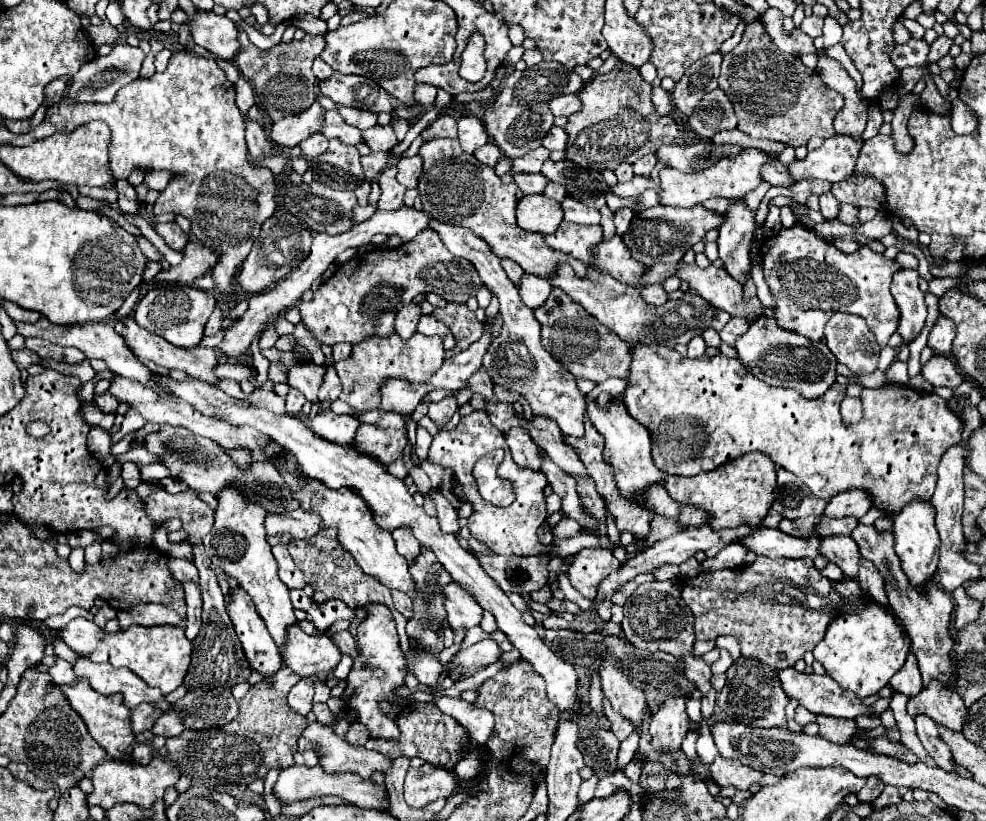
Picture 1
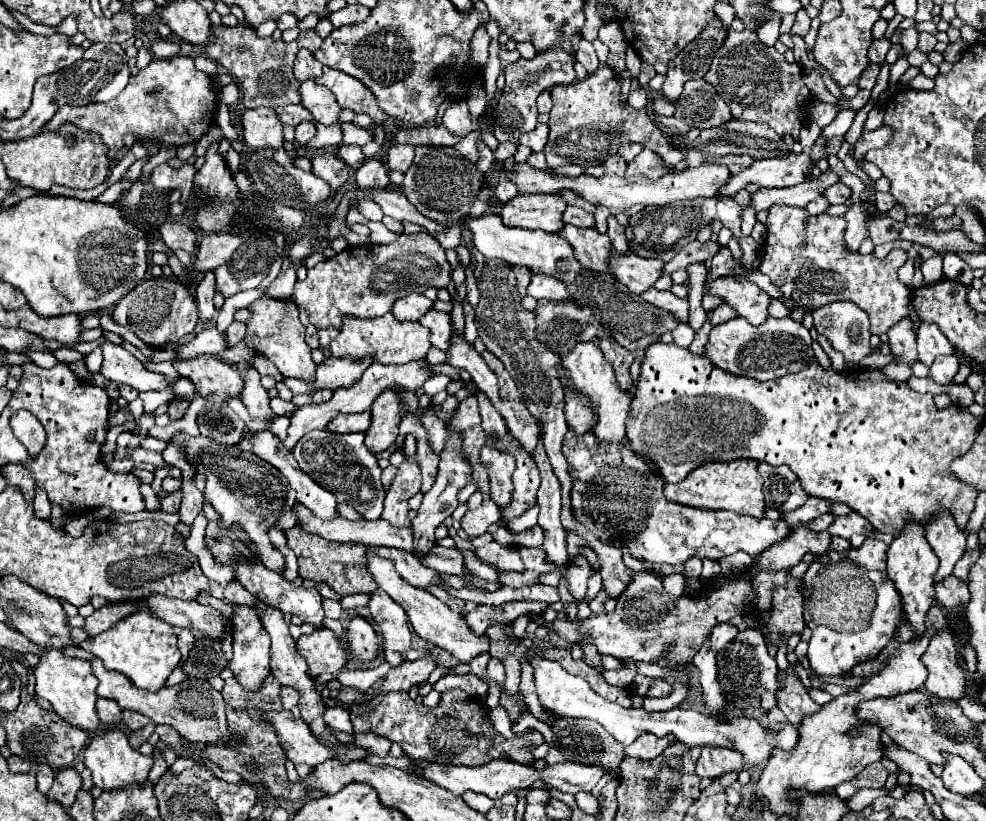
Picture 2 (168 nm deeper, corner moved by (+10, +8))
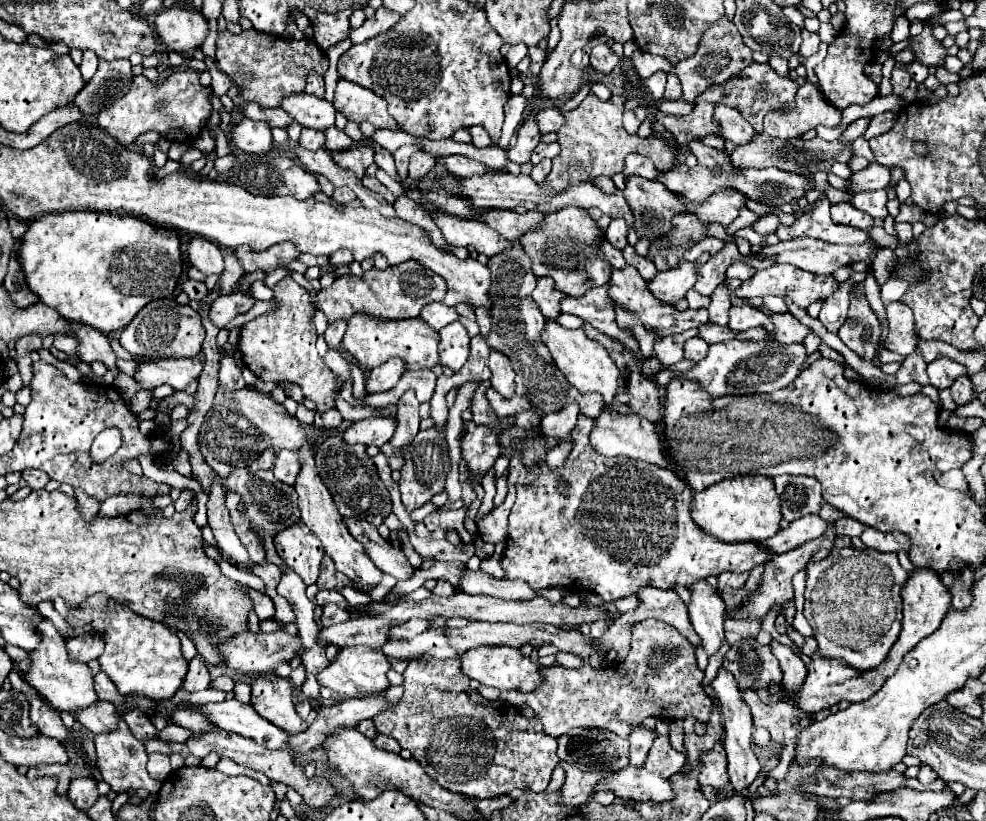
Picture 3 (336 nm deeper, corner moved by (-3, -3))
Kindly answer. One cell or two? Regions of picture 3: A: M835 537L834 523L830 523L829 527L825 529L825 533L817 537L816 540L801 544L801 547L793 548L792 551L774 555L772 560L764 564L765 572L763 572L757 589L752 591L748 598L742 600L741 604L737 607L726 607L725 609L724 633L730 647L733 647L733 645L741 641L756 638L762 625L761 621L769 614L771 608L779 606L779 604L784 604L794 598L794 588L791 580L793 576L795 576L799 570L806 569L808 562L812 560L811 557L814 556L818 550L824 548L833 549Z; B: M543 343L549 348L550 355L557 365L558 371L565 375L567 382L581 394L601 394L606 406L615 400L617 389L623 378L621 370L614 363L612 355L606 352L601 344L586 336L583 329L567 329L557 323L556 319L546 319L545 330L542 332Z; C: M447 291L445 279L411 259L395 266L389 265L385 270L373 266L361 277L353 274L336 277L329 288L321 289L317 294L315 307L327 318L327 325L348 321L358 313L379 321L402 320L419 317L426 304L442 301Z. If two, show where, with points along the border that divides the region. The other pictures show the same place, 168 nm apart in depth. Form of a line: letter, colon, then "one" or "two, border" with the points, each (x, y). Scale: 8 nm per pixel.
A: two, border (726, 615), (738, 619), (758, 619), (760, 621)
B: one
C: one

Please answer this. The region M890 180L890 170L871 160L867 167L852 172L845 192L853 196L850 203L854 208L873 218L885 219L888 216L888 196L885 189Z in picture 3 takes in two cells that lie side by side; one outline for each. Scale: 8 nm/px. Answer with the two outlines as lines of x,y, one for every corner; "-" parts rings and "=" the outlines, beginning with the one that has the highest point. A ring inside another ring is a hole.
871,160
867,167
858,172
852,172
848,178
849,185
845,188
845,192
855,196
858,192
884,190
888,188
890,180
890,170
=
875,190
872,192
858,192
851,198
851,205
860,212
865,212
873,218
888,216
888,201
886,190

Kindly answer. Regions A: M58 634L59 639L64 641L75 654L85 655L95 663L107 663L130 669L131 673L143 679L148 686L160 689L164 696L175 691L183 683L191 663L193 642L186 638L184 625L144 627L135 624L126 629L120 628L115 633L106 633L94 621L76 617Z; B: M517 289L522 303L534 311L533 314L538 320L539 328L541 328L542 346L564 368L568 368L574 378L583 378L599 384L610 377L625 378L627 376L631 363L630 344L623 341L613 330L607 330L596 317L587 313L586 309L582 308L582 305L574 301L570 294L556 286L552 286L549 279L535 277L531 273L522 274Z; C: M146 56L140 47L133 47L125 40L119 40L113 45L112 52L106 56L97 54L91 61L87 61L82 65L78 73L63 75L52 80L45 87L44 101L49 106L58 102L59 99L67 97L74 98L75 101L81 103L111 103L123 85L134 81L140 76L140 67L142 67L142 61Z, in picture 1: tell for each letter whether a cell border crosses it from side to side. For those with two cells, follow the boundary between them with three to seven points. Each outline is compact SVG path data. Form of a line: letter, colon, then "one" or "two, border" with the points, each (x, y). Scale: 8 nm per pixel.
A: one
B: two, border (552, 286), (545, 299), (533, 310)
C: one

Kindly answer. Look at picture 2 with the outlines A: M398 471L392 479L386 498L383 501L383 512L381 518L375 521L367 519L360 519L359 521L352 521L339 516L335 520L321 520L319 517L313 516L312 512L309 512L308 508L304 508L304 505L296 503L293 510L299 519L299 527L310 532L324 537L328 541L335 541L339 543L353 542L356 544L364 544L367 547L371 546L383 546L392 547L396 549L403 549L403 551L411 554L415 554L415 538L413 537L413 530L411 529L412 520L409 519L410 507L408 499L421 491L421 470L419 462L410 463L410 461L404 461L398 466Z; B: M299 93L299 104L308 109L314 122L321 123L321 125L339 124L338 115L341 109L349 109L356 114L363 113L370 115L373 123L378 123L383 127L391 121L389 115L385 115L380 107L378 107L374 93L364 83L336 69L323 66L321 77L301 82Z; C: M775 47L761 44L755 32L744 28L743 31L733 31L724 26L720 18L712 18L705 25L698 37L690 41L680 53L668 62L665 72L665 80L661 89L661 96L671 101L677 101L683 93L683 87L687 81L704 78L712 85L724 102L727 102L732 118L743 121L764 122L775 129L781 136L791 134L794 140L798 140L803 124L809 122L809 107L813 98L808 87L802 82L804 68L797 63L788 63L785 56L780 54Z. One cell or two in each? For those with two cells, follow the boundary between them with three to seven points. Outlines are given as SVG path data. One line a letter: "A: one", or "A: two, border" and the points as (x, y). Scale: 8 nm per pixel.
A: two, border (381, 518), (395, 526), (410, 527)
B: two, border (315, 80), (317, 84), (324, 85), (332, 93), (333, 99), (341, 108)
C: two, border (729, 29), (726, 38), (714, 54), (709, 68), (703, 77)

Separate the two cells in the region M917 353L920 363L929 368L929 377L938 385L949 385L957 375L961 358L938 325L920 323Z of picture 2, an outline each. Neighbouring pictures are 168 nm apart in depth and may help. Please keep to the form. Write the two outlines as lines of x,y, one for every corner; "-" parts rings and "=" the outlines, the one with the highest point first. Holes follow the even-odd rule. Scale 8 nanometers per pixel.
920,323
917,336
917,353
920,363
932,366
938,356
955,355
956,348
950,340
940,331
938,325
=
959,355
938,356
929,367
929,377
938,385
949,385
959,371

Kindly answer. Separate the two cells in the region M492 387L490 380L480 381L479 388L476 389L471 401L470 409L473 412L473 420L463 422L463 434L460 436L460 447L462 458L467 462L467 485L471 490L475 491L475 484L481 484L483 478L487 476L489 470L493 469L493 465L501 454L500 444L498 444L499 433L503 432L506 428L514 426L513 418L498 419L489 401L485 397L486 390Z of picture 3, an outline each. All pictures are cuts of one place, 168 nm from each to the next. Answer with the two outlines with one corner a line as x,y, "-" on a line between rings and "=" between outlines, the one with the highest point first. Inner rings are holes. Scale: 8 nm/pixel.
490,380
480,381
480,386
476,389
472,397
470,409
473,412
472,417
475,424
494,429
499,426
499,419
485,397
486,390
489,387
492,387
=
513,418
499,419
499,426
494,429
478,425
473,420
464,421
463,434
460,436
462,458
467,462
467,485
475,491
475,484
481,484
489,470
501,454
498,444
499,433
514,426

